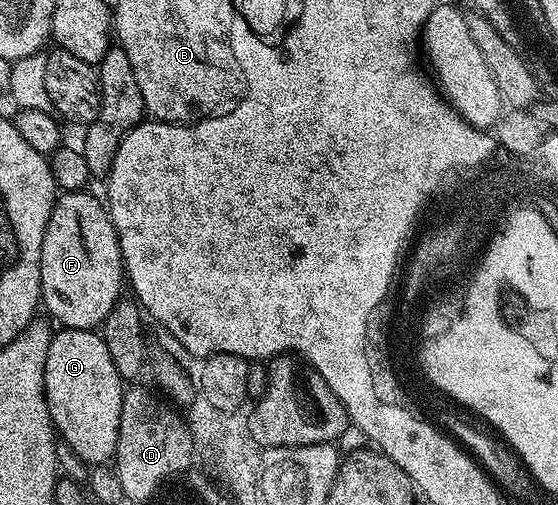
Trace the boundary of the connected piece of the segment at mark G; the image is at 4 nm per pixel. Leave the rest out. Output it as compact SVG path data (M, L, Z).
M63 328L52 337L45 362L45 390L51 422L62 441L88 467L110 463L119 444L125 379L95 330Z

